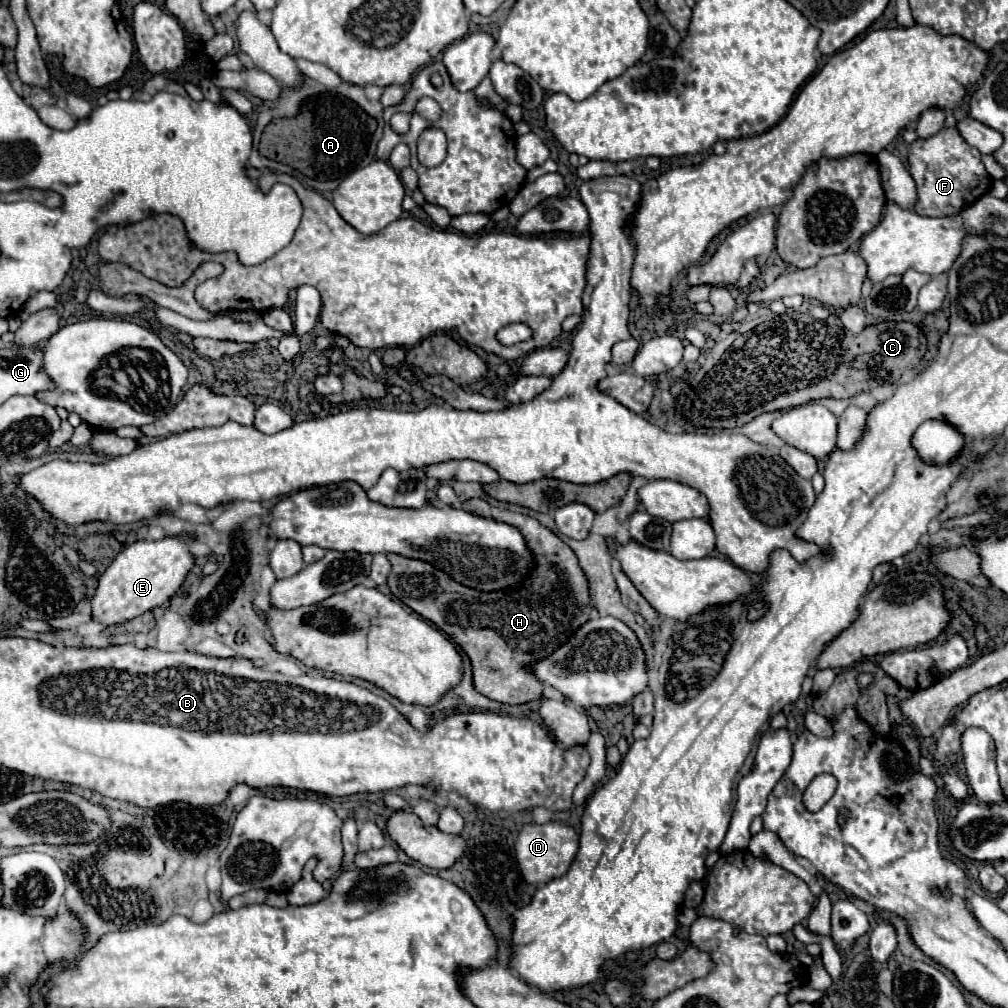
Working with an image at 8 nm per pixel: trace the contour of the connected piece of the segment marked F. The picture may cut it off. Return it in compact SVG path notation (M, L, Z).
M943 128L929 138L917 138L909 148L909 172L919 192L919 202L915 206L917 214L953 216L989 192L991 178L981 162L981 152L969 146L959 136L957 128Z

